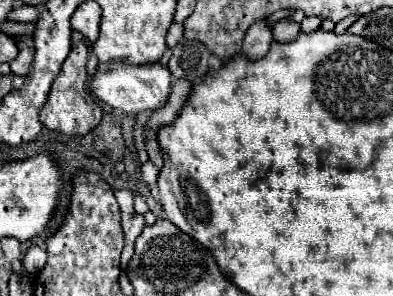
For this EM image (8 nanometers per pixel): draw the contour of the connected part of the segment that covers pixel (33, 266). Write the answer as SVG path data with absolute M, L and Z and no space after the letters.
M32 245L22 259L22 265L24 265L26 273L30 273L30 275L36 275L44 267L44 263L46 263L46 251L38 245Z

